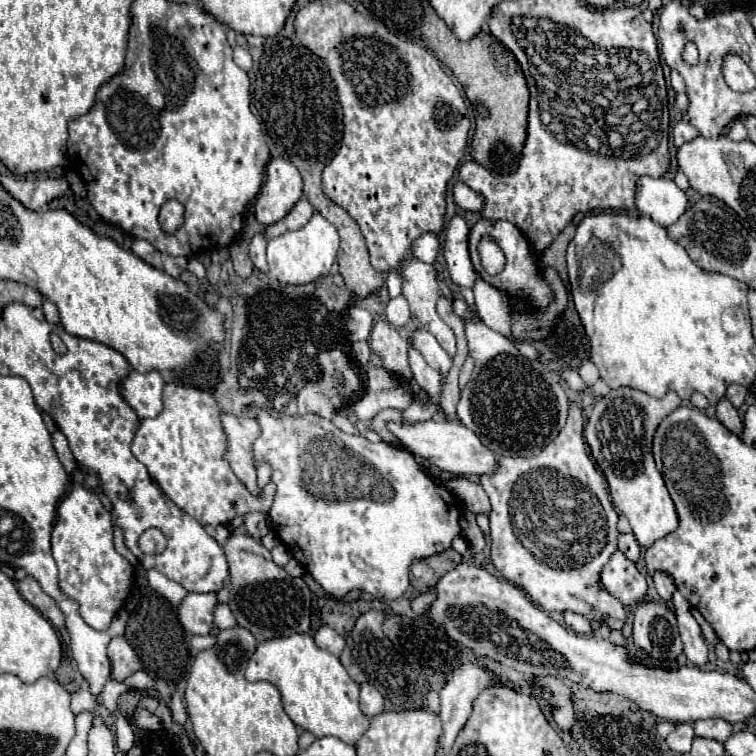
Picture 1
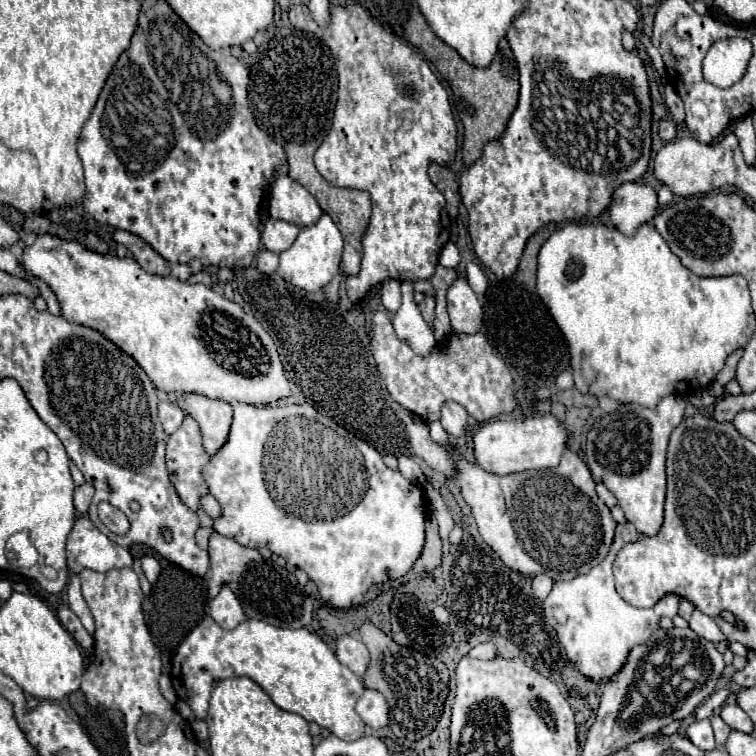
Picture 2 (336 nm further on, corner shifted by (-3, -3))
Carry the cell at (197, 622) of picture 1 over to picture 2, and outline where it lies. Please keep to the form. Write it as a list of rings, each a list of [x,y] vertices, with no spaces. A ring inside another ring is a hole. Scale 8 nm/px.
[[[222,587],[220,593],[210,601],[210,617],[222,629],[234,629],[242,621],[246,621],[244,609],[236,595],[230,591],[230,587]]]

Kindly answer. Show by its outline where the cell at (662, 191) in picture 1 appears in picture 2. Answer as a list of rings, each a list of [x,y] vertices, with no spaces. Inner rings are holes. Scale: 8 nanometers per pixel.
[[[622,183],[612,193],[612,203],[608,207],[612,225],[624,233],[634,235],[638,227],[652,221],[658,209],[656,191],[642,183]]]

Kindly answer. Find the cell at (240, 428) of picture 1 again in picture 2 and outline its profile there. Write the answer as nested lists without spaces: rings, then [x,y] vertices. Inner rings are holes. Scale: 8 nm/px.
[[[178,395],[178,407],[188,413],[194,421],[198,421],[202,429],[204,449],[214,455],[228,439],[230,421],[232,421],[232,407],[226,401],[208,399],[202,395]]]

